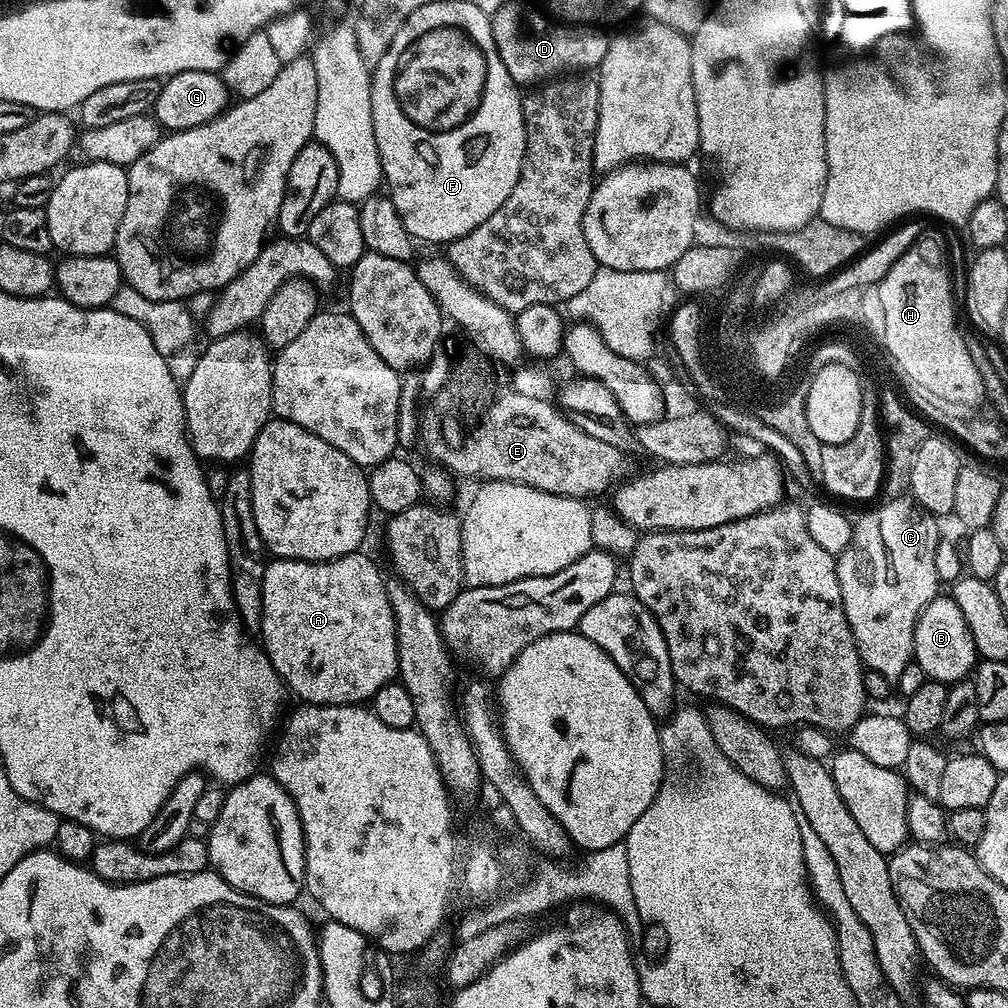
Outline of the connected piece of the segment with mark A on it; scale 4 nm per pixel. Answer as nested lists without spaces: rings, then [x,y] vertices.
[[[357,550],[351,552],[349,556],[343,556],[337,560],[281,560],[279,558],[273,559],[271,563],[265,567],[264,577],[262,578],[262,622],[258,629],[259,635],[264,635],[262,639],[262,647],[268,656],[268,661],[274,666],[274,670],[280,675],[281,680],[284,681],[287,691],[292,692],[296,696],[301,696],[299,699],[306,704],[360,704],[361,702],[371,701],[372,695],[378,690],[382,690],[382,686],[393,683],[394,677],[397,675],[396,667],[398,666],[398,650],[396,649],[396,623],[394,622],[394,614],[390,606],[390,598],[386,594],[386,576],[380,573],[380,568],[368,556],[363,556],[363,551]]]

